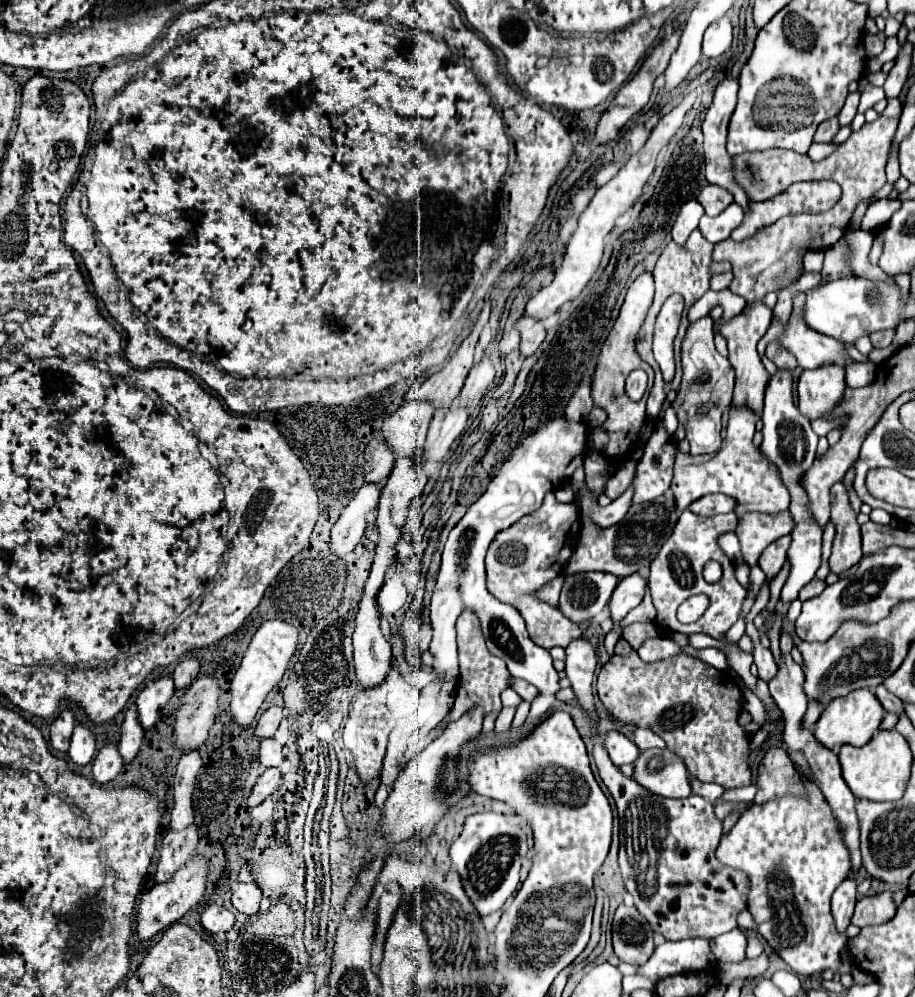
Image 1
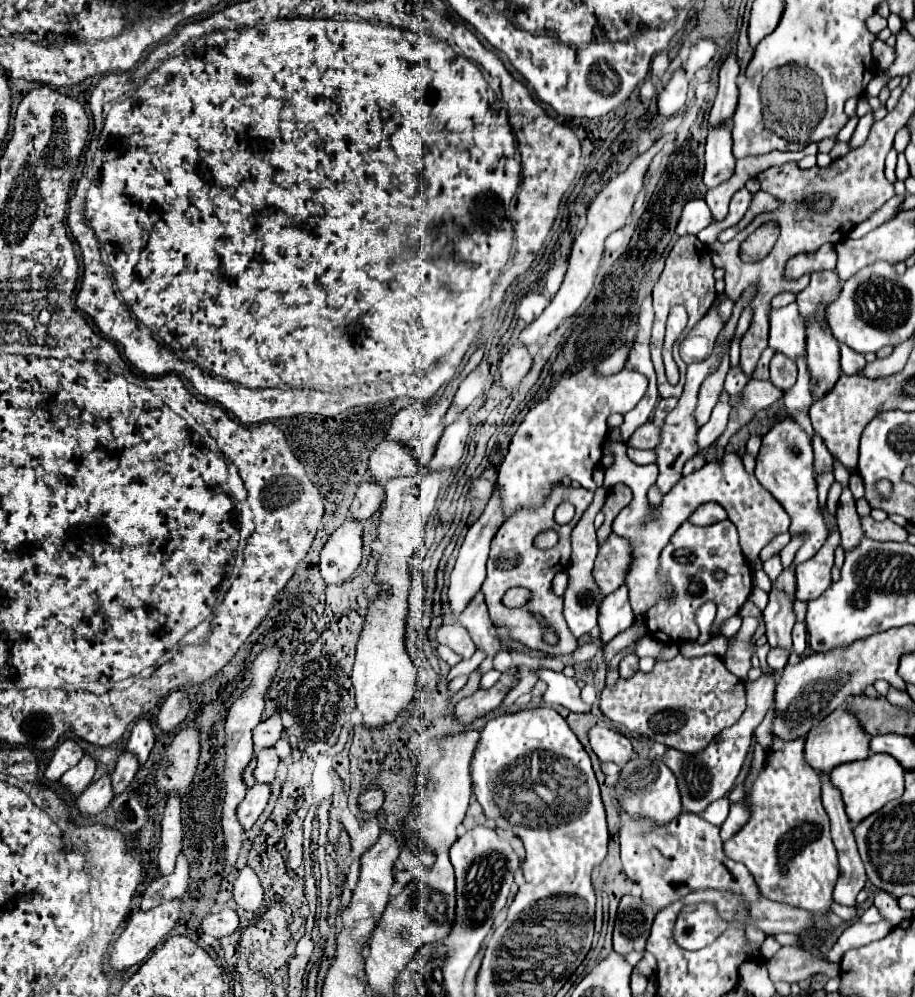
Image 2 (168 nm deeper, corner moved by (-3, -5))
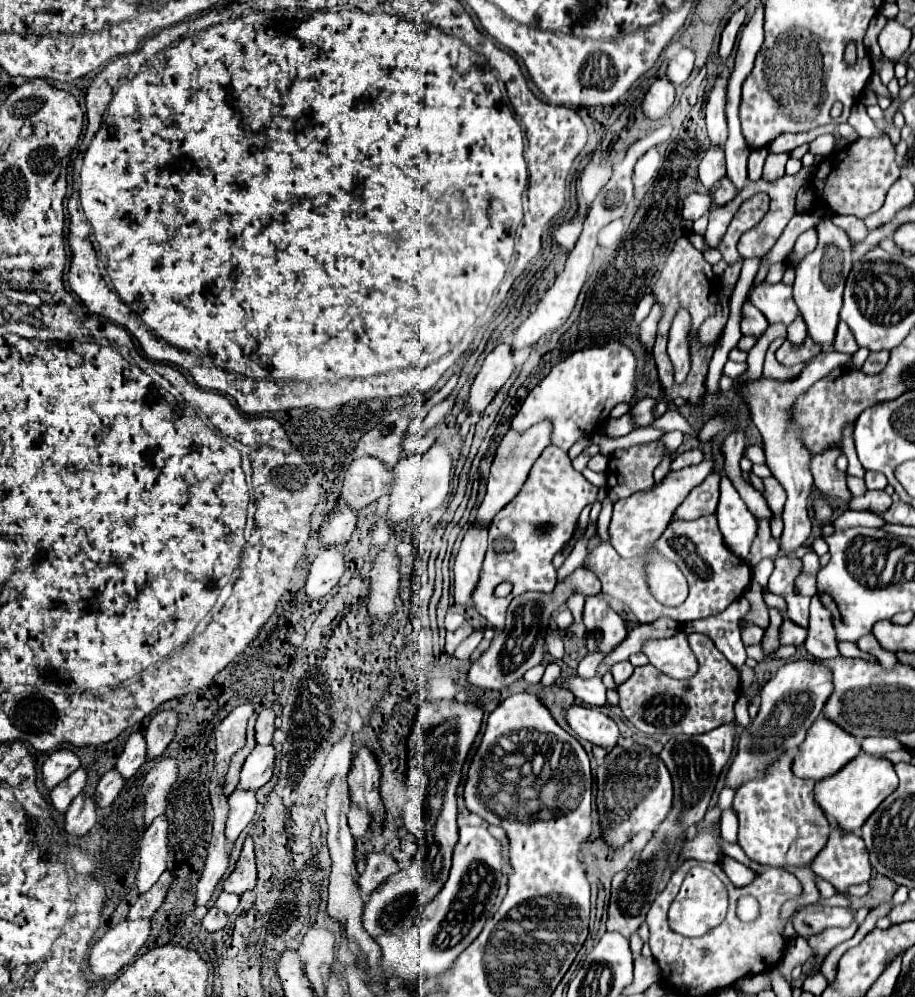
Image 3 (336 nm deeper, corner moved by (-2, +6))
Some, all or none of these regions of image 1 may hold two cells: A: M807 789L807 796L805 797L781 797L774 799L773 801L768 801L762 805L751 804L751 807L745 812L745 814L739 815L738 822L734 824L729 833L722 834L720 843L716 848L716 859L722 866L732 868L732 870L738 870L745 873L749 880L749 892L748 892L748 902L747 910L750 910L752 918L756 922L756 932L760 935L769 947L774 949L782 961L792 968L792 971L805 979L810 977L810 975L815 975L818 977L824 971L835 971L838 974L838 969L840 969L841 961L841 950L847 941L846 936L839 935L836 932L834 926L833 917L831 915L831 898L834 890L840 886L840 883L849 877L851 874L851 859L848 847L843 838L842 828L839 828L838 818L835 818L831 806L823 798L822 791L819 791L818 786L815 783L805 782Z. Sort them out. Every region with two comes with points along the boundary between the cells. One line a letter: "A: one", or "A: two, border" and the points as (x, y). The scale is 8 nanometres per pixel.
A: one

